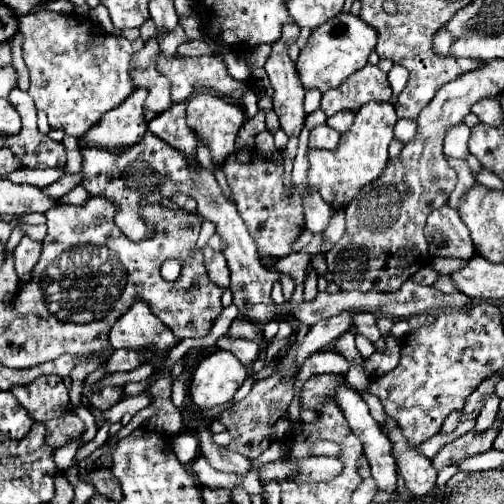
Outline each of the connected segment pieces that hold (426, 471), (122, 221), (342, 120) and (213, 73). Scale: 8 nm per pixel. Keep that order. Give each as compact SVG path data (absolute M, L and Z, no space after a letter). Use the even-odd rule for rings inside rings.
M388 420L388 432L390 432L390 440L392 440L392 454L398 462L398 470L402 472L404 480L406 480L406 488L416 496L422 498L426 496L436 482L436 468L432 466L432 462L428 458L424 458L422 454L416 452L416 448L408 448L404 434L400 432L400 428L396 428L396 424L392 424L392 420Z
M150 132L144 134L142 142L128 146L118 154L110 154L110 152L98 150L98 148L84 148L82 158L84 158L82 172L86 174L86 180L82 182L82 186L92 196L104 196L118 204L120 212L116 214L116 226L134 242L152 236L152 230L138 216L140 204L148 204L150 200L160 202L162 198L170 198L176 192L184 192L184 194L196 198L198 206L202 208L202 218L214 222L216 232L226 242L224 256L226 256L226 262L232 272L230 290L234 294L234 304L238 306L238 316L244 318L246 306L250 306L250 304L274 304L270 298L270 292L272 292L272 284L276 280L280 280L280 272L266 270L260 264L260 254L256 250L256 242L248 234L248 228L246 228L244 220L240 218L236 206L228 198L224 198L214 174L210 174L204 168L198 168L198 172L192 172L188 168L188 162L184 160L184 156L180 156L180 152L176 152L170 144L152 136Z
M340 112L338 116L334 116L334 118L328 118L328 126L330 128L336 128L336 132L340 132L340 134L344 133L344 130L348 130L351 128L351 120L354 118L354 114L352 112Z
M160 56L158 58L158 72L164 74L168 80L170 80L170 86L172 86L172 102L178 104L178 102L186 102L196 90L212 90L224 98L232 98L232 100L240 100L244 90L248 88L246 82L240 82L240 80L234 80L228 76L228 70L226 70L226 64L216 58L216 56L200 56L200 58L182 58L182 56Z

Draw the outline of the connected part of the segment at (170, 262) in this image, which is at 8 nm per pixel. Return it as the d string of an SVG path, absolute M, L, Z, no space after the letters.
M168 259L162 264L160 273L165 280L173 282L179 277L181 268L181 263L178 260Z

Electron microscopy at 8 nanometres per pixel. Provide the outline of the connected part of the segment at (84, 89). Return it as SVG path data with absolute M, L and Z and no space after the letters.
M32 10L26 16L20 16L18 30L24 34L24 62L30 72L30 96L38 110L48 114L50 128L60 128L68 136L80 138L86 134L108 110L122 104L132 94L132 82L128 76L130 58L136 50L144 46L144 40L126 40L116 38L104 32L94 20L80 18L76 14L58 14L48 10Z

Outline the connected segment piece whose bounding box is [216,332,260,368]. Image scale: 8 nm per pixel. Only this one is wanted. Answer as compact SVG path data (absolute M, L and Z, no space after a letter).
M226 332L224 336L218 338L218 348L222 350L230 350L232 354L236 354L236 358L248 368L252 366L252 362L258 358L260 346L256 342L250 342L246 338L230 338L230 332Z

